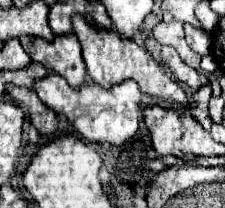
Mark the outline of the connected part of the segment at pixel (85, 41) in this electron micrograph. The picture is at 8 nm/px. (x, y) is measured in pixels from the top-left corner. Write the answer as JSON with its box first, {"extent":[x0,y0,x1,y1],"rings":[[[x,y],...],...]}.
{"extent":[74,16,190,106],"rings":[[[76,16],[74,22],[74,34],[78,36],[80,44],[82,44],[82,58],[86,64],[86,70],[92,78],[94,84],[102,86],[102,88],[112,88],[124,80],[134,80],[140,90],[152,98],[162,98],[162,100],[170,100],[182,106],[190,106],[186,92],[178,86],[178,82],[174,82],[164,68],[152,58],[152,54],[138,46],[136,42],[130,40],[122,40],[118,32],[114,30],[100,30],[100,28],[92,28],[88,26],[86,20],[82,20],[82,16]]]}

